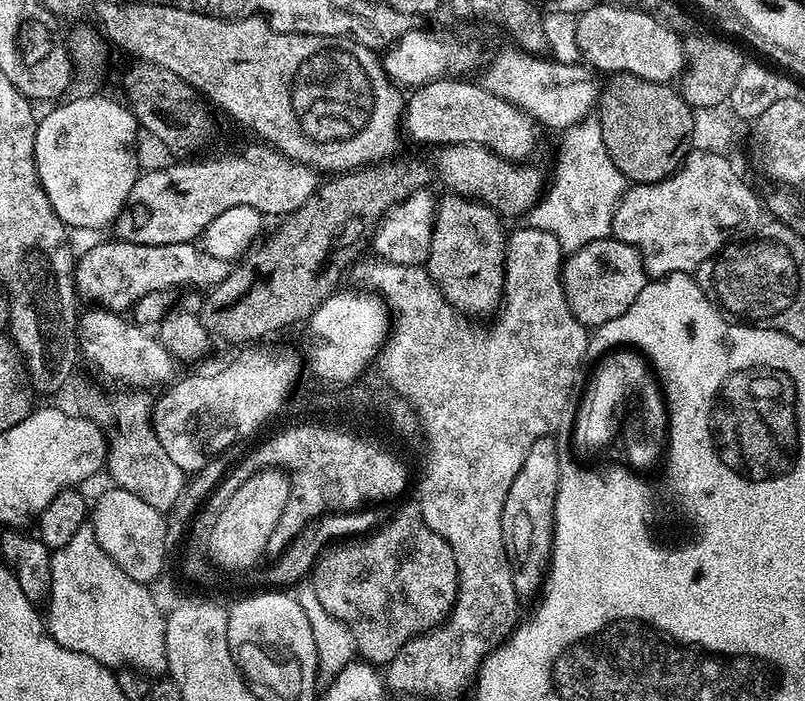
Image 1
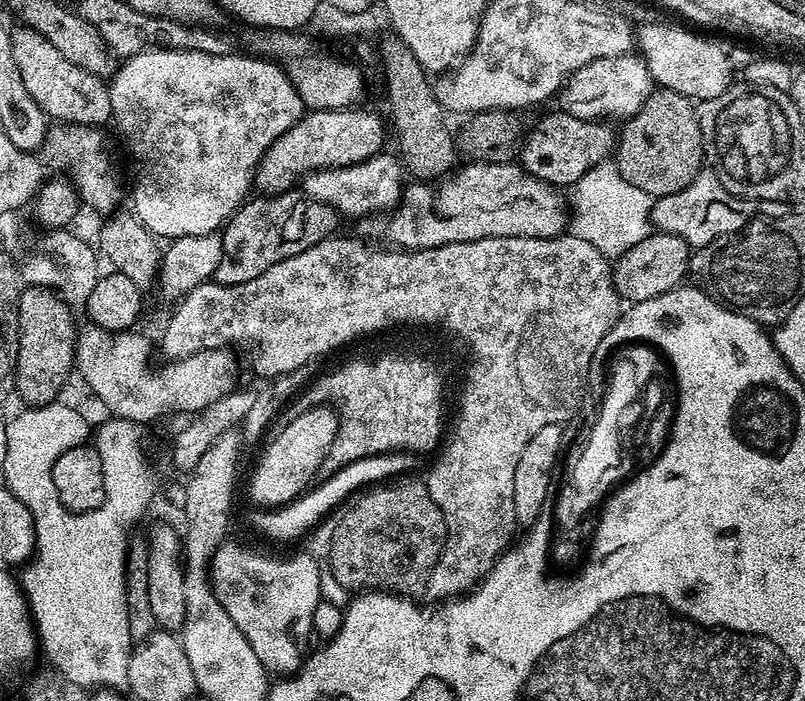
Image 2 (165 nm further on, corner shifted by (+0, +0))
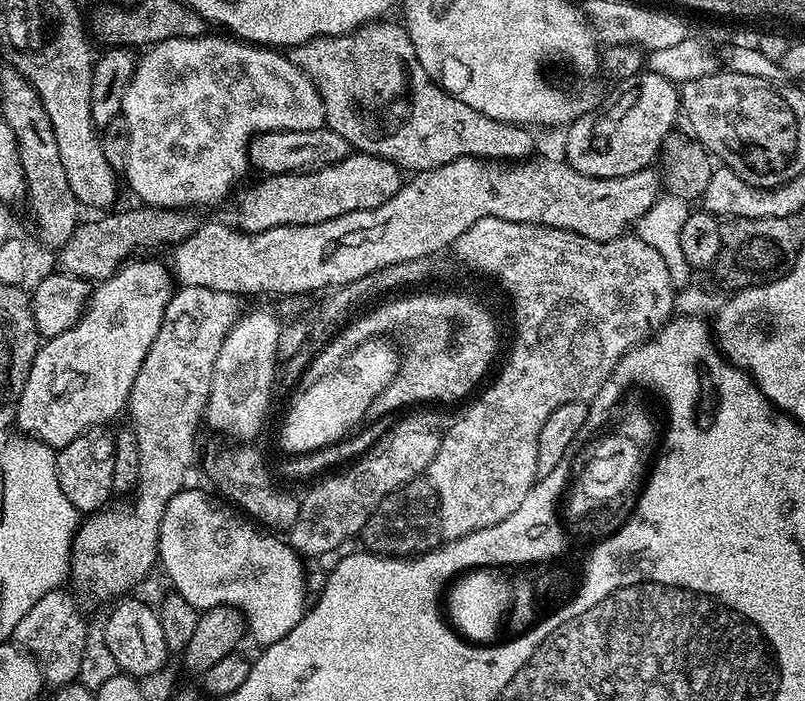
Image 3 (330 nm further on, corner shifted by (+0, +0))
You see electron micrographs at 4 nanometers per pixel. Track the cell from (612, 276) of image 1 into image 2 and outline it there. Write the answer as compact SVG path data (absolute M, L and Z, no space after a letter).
M653 231L638 246L630 246L611 265L612 281L621 301L641 304L643 300L658 298L670 290L681 287L688 276L690 249L686 241L674 234Z

